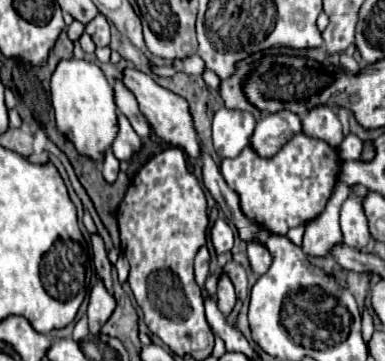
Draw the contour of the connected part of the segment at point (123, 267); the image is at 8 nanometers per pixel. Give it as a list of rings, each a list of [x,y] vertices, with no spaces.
[[[122,253],[120,254],[118,261],[116,261],[116,263],[114,264],[114,267],[117,271],[119,281],[122,284],[125,283],[128,279],[130,266],[127,259]]]

